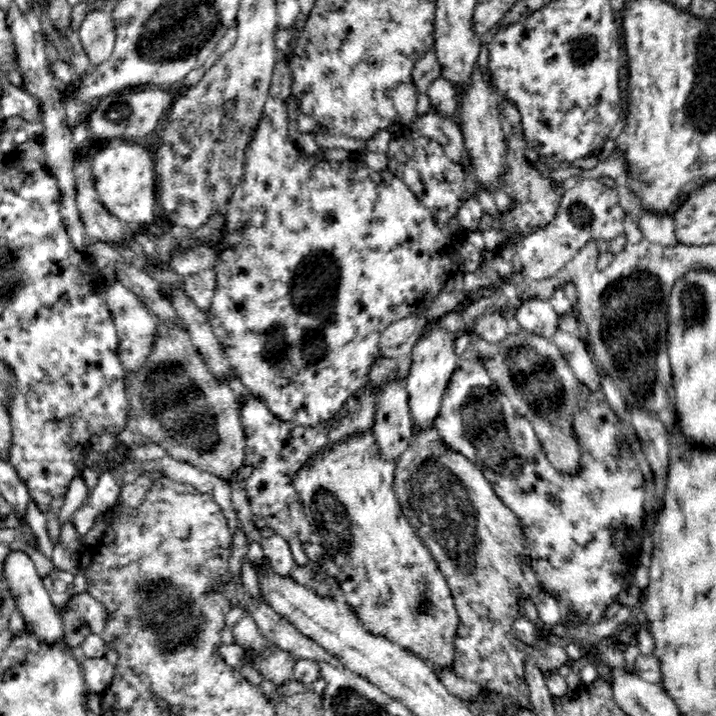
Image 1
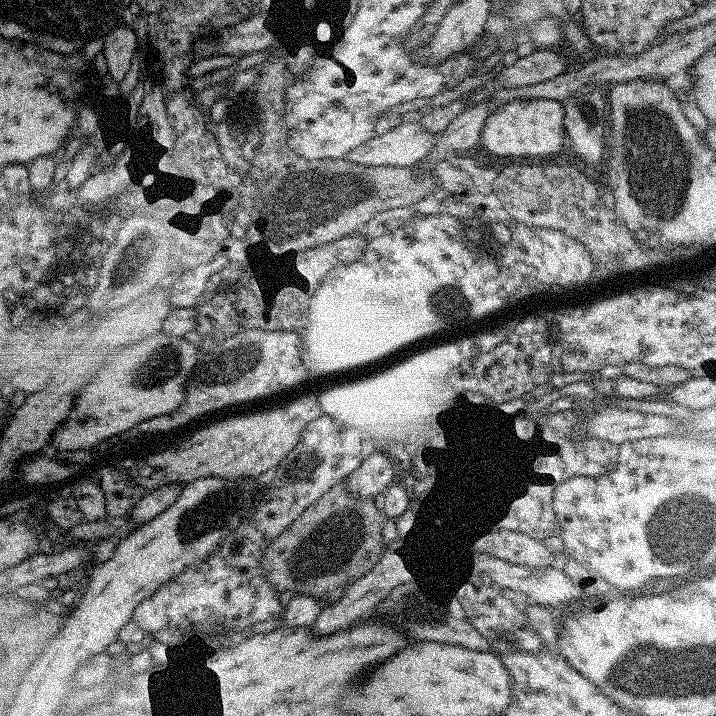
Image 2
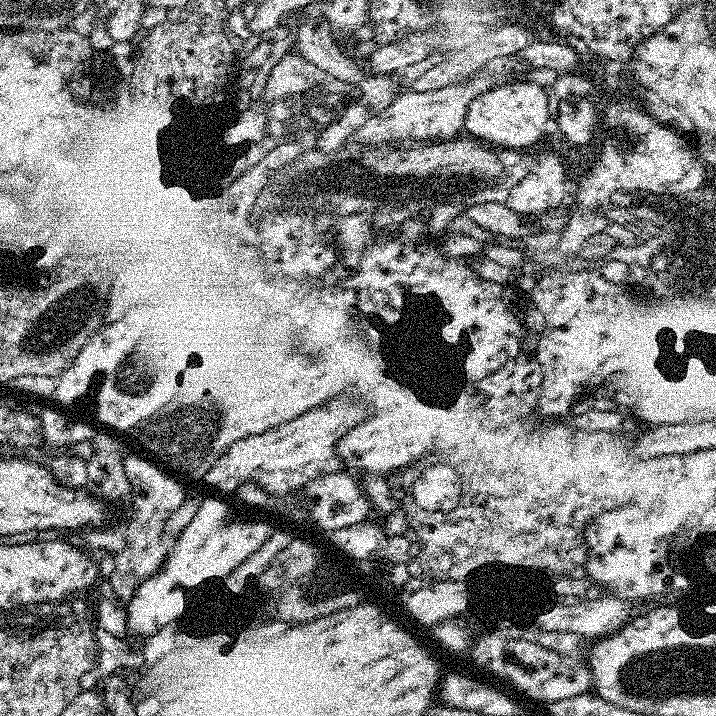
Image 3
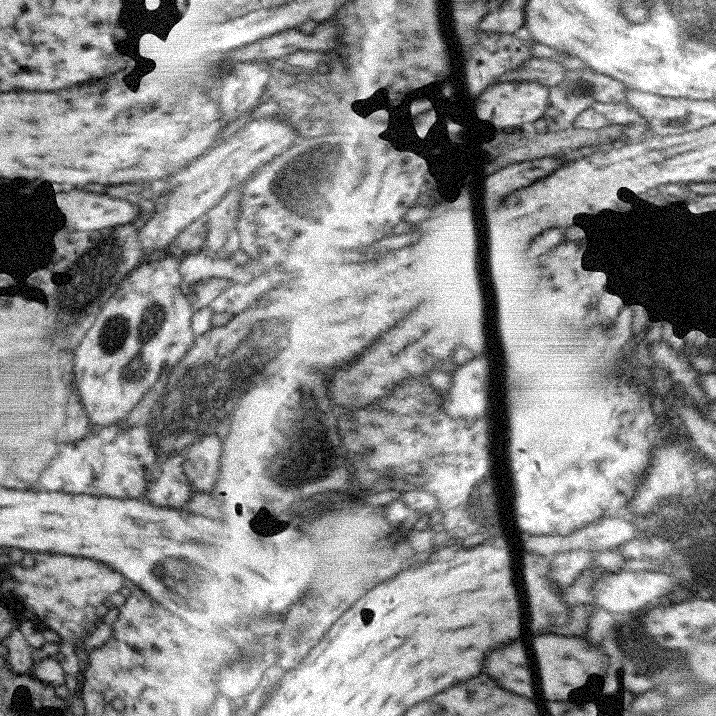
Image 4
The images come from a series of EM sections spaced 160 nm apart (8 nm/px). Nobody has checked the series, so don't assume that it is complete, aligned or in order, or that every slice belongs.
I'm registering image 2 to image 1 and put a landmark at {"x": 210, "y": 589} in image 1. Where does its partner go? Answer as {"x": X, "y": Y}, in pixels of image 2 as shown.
{"x": 112, "y": 280}

